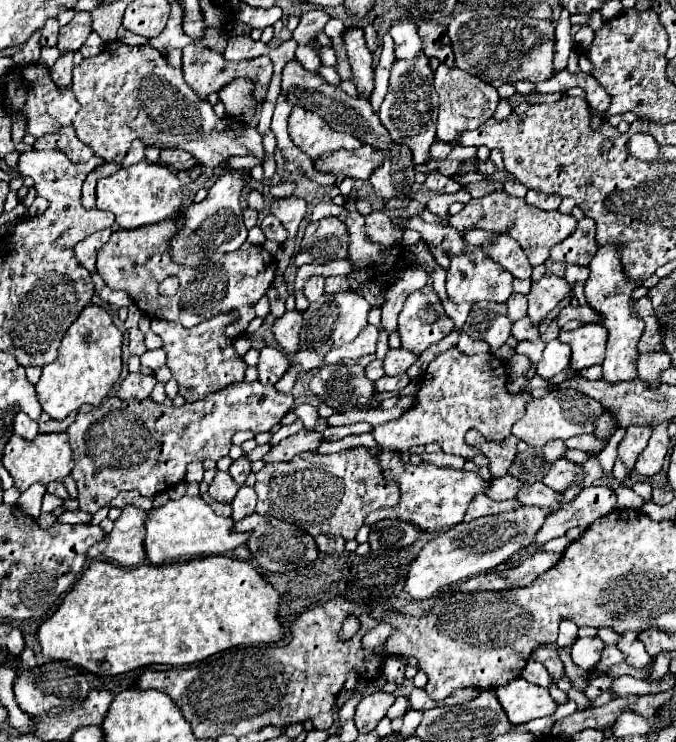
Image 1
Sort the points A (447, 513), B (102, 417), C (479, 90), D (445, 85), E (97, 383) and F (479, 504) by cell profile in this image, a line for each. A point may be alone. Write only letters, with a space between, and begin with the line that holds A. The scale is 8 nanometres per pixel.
A
B
C D
E
F

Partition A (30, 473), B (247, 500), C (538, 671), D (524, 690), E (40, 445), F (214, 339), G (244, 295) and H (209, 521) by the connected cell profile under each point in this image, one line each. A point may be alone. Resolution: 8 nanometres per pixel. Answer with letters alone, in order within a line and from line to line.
A E
B
C
D
F
G
H

